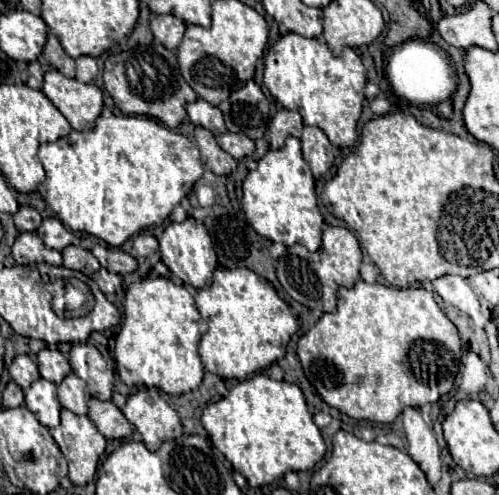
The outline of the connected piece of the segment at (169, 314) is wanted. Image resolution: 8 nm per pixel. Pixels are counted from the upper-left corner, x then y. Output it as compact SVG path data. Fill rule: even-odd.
M147 277L127 288L123 308L125 308L125 320L121 332L114 338L114 360L121 382L127 386L139 386L139 384L147 388L155 386L167 394L183 394L195 390L205 374L197 348L201 336L207 332L207 322L195 308L195 300L189 294L189 290L181 284L175 284L169 278Z

